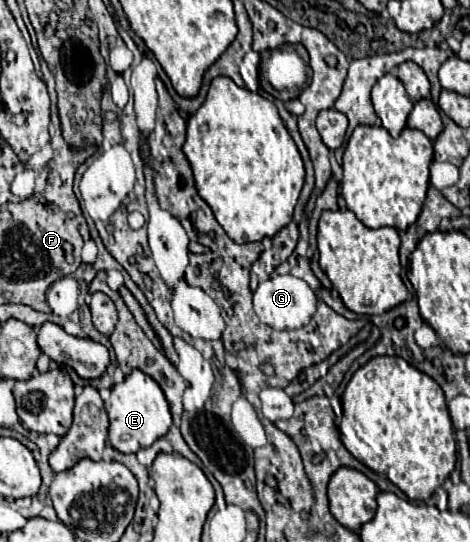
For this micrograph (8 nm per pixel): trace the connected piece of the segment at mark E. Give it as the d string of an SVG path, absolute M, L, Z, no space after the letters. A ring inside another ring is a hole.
M139 369L125 377L123 383L113 385L111 397L105 401L105 409L111 421L109 441L121 453L137 453L139 449L153 445L171 427L171 411L167 399L163 397L163 391L149 375Z

